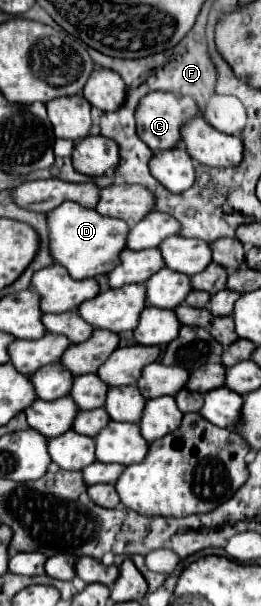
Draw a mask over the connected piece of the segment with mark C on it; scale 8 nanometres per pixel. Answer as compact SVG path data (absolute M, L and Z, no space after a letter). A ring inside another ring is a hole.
M152 91L140 99L134 111L136 133L154 153L158 153L162 149L174 147L180 141L180 127L186 121L190 121L194 115L198 115L198 105L194 99L174 95L174 93L164 93L164 91Z

